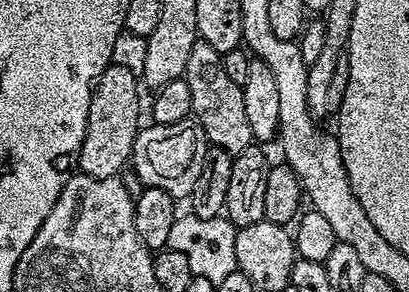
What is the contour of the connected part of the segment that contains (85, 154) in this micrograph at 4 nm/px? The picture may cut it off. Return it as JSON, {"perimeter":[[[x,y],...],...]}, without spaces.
{"perimeter":[[[110,65],[97,76],[89,104],[89,122],[85,128],[85,138],[81,144],[81,152],[77,155],[76,168],[82,173],[91,175],[95,179],[107,179],[117,177],[120,169],[130,164],[133,155],[133,144],[137,138],[137,131],[141,113],[143,117],[143,105],[141,109],[142,86],[139,84],[138,74],[127,71],[127,67]]]}

